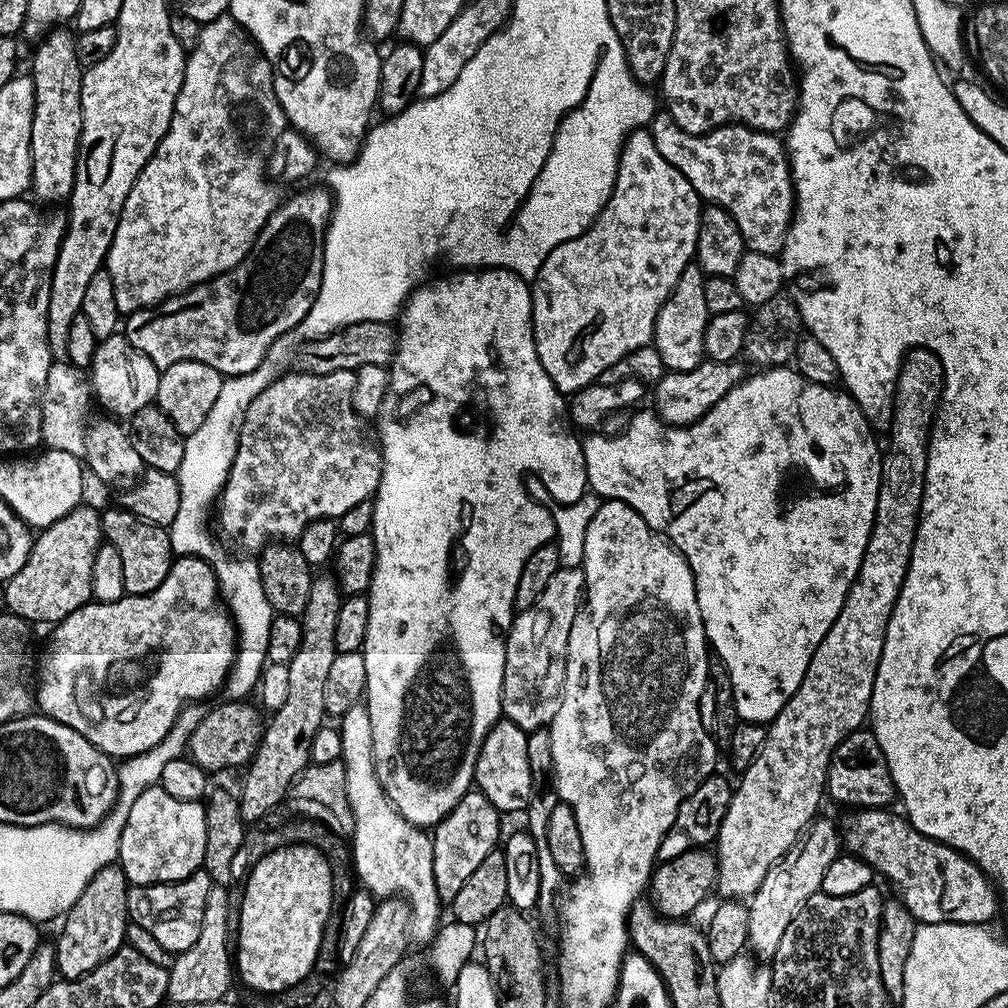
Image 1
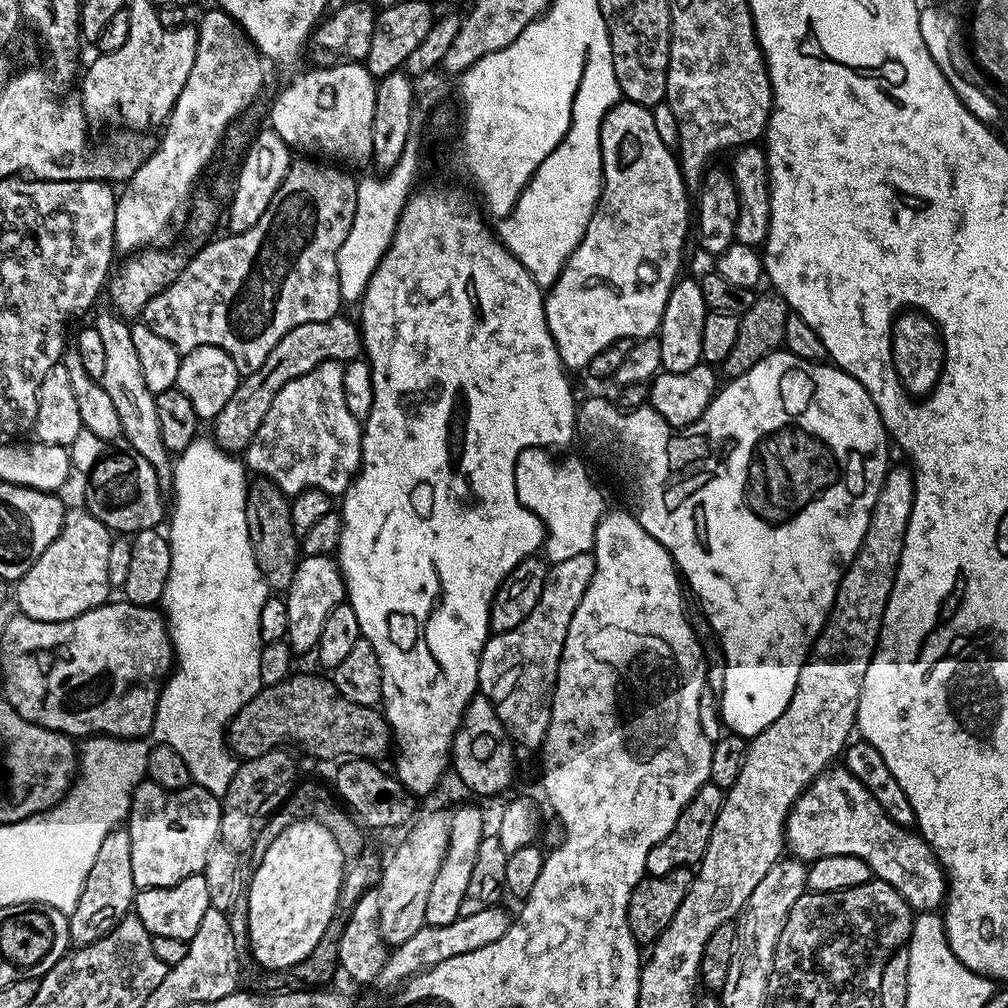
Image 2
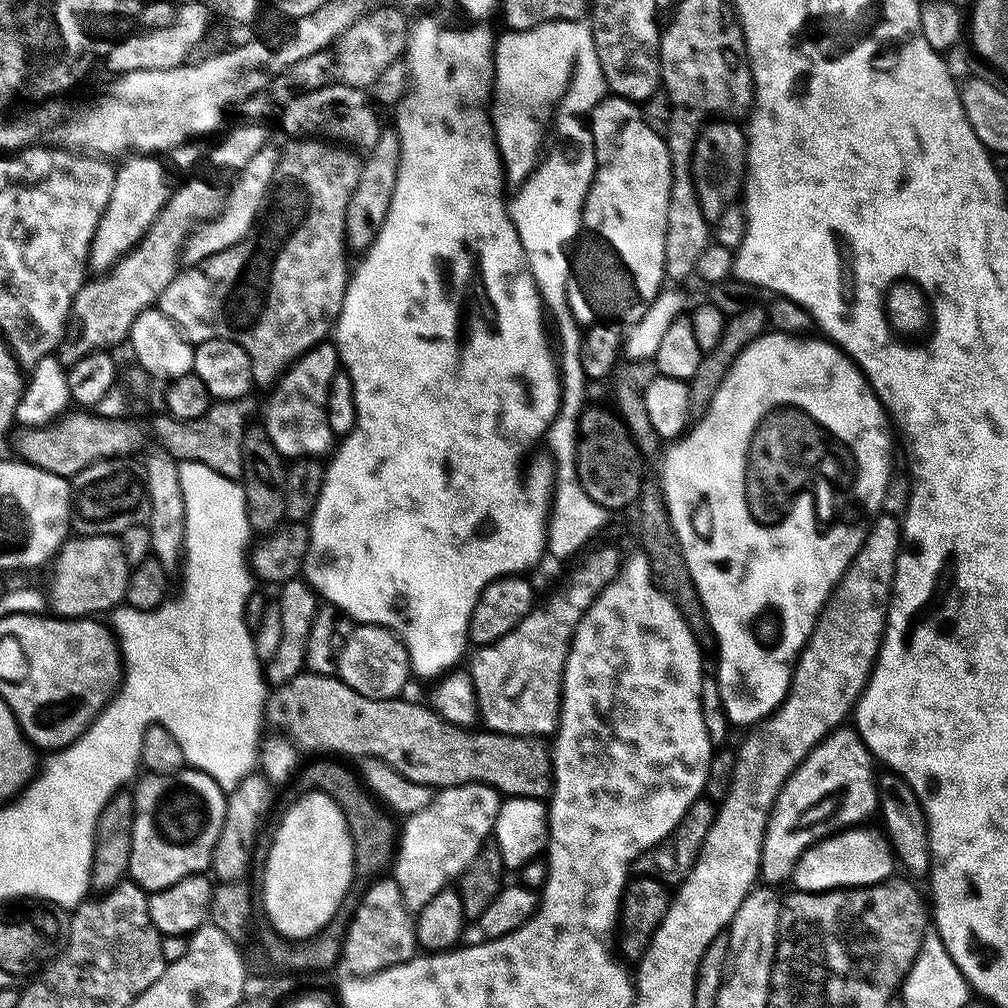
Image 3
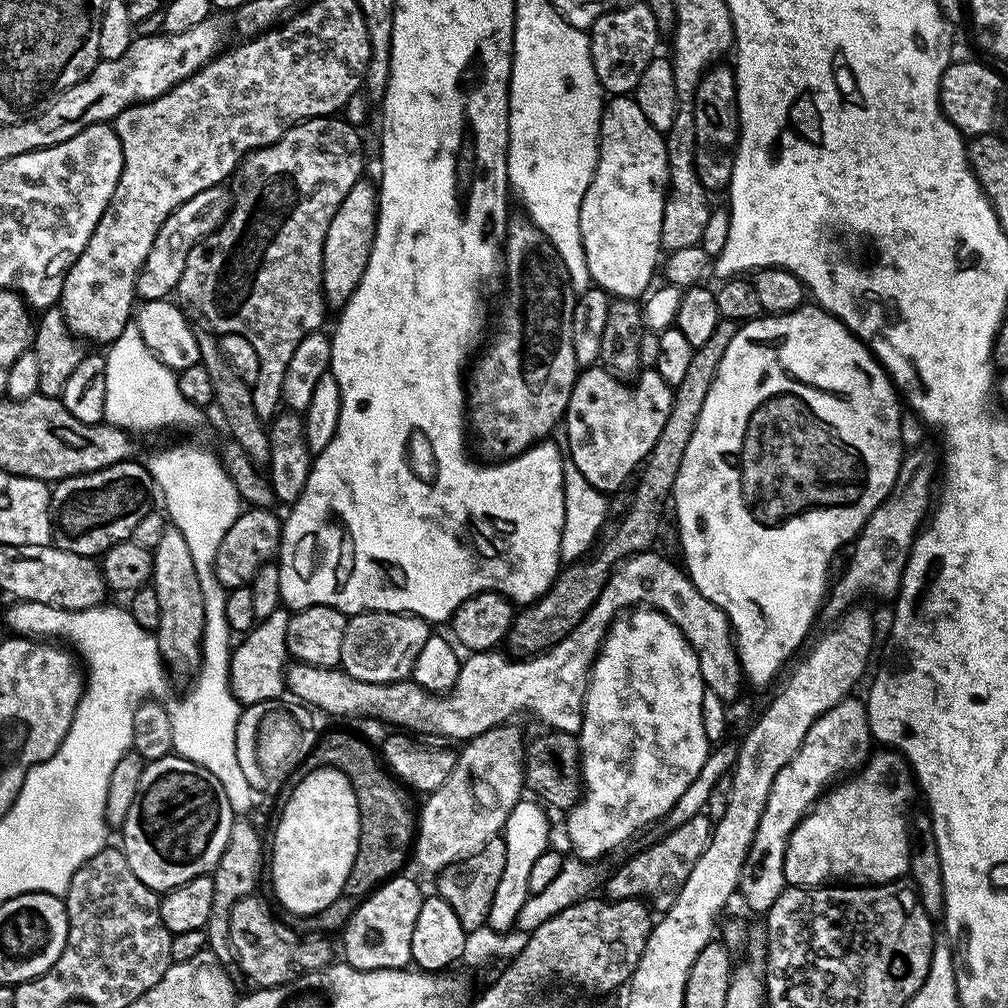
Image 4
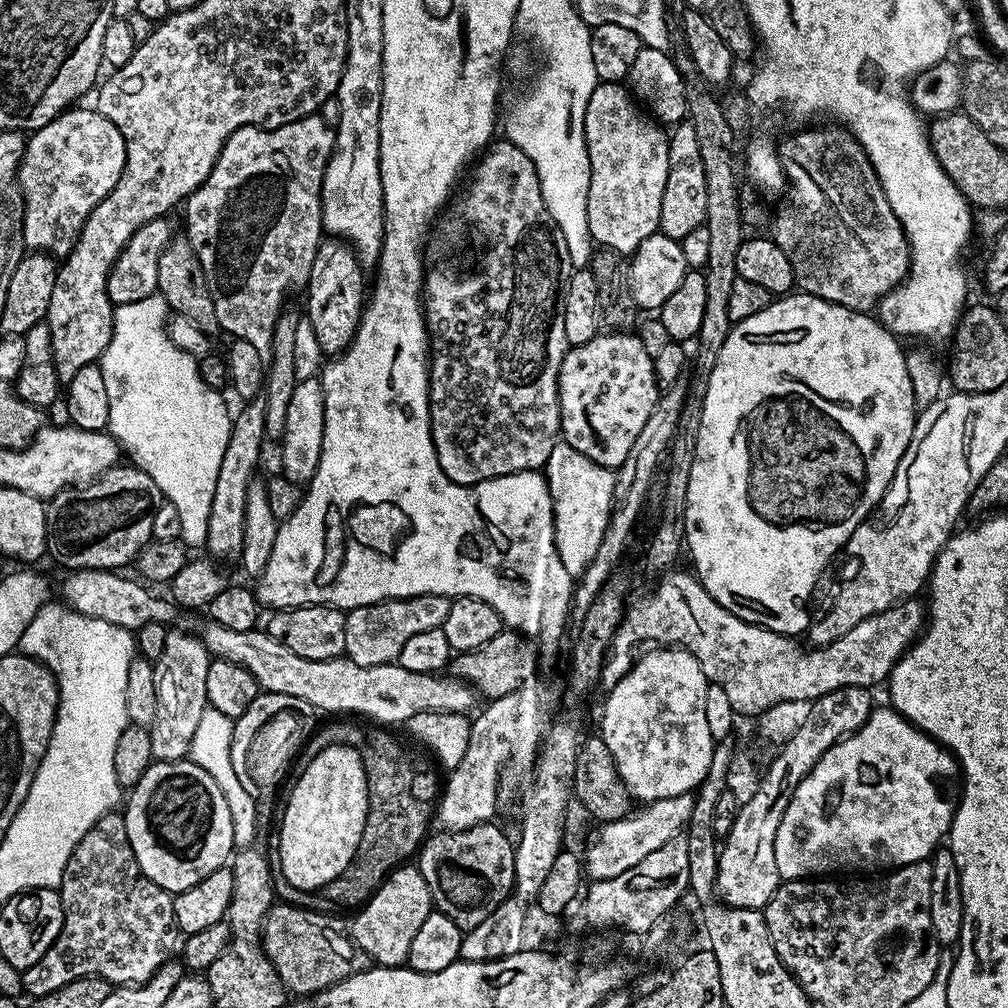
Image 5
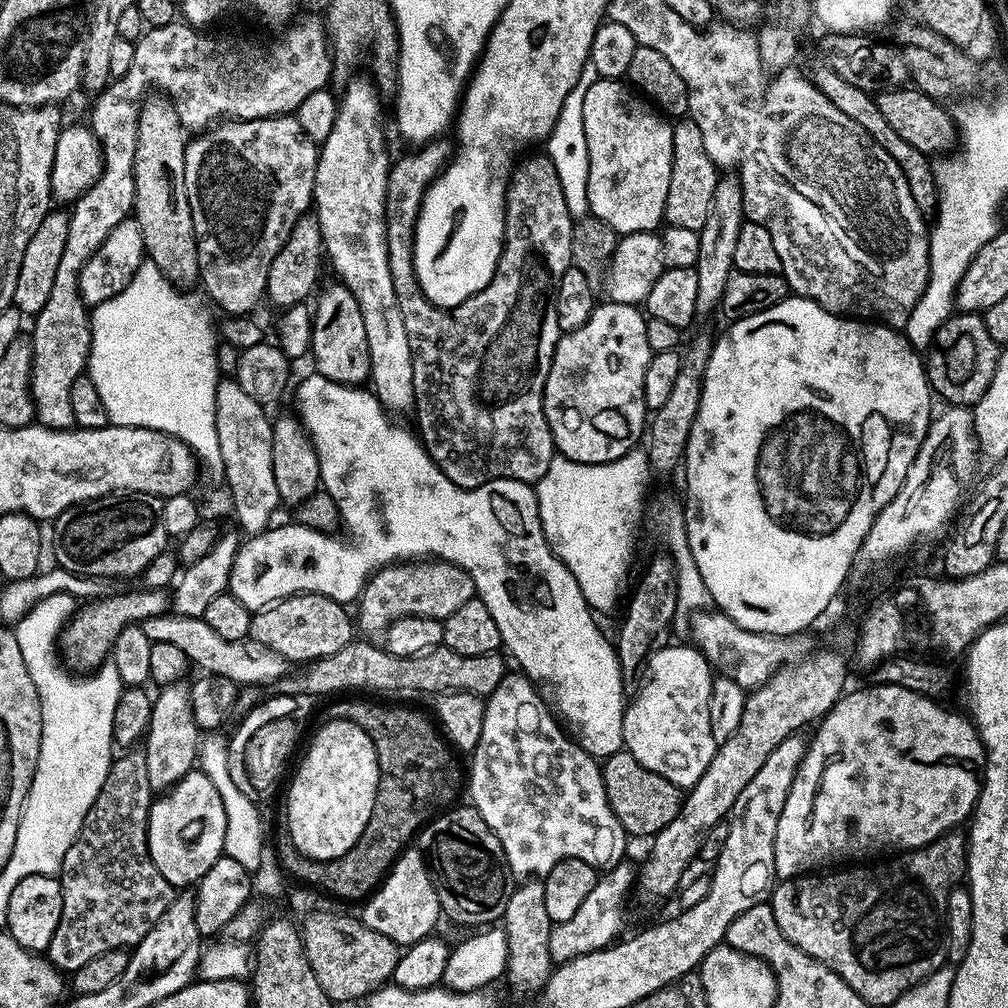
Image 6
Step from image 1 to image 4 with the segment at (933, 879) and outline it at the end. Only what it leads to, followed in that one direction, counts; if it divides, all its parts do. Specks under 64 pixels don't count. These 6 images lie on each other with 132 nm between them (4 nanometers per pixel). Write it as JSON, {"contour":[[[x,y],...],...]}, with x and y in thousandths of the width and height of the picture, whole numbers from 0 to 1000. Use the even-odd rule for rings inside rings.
{"contour":[[[849,693],[831,696],[831,700],[819,704],[811,712],[808,720],[800,724],[800,732],[796,732],[792,748],[788,748],[788,752],[784,752],[784,756],[772,764],[768,780],[764,780],[764,792],[760,792],[760,804],[756,804],[748,835],[744,835],[732,882],[733,888],[738,888],[739,895],[754,907],[761,906],[762,901],[768,899],[772,887],[779,883],[778,852],[782,832],[794,813],[817,789],[826,775],[856,762],[862,750],[866,749],[867,735],[861,715],[861,699],[856,693]]]}

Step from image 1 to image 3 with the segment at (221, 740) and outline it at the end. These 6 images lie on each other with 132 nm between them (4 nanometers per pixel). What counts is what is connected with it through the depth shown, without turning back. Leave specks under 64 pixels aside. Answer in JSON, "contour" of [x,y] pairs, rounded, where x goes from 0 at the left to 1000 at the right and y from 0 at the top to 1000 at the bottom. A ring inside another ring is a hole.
{"contour":[[[301,666],[288,677],[275,679],[266,688],[264,695],[264,714],[268,719],[275,718],[281,729],[295,743],[303,747],[328,748],[333,752],[370,750],[383,760],[387,760],[399,772],[438,782],[456,782],[460,778],[484,778],[501,791],[521,790],[527,794],[540,794],[548,789],[548,743],[534,730],[507,730],[497,726],[475,724],[442,716],[424,697],[412,698],[409,694],[372,694],[355,688],[336,670],[320,671]]]}

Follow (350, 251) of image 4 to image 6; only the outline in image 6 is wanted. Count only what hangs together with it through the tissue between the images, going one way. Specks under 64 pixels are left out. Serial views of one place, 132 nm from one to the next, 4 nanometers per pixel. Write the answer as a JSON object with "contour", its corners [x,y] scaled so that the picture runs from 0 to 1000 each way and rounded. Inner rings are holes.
{"contour":[[[322,281],[313,295],[313,307],[309,307],[310,339],[308,354],[313,360],[313,368],[336,381],[357,383],[368,374],[367,347],[363,339],[363,323],[359,320],[359,308],[351,300],[351,292],[342,282]]]}

